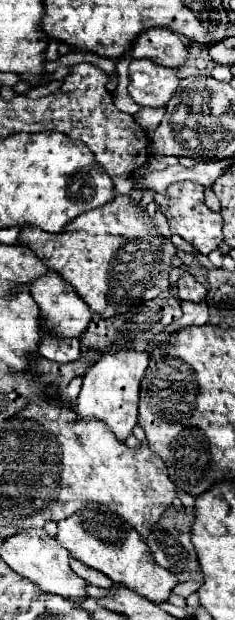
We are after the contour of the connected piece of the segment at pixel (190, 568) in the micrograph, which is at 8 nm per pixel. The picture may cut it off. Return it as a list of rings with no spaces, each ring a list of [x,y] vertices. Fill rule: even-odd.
[[[170,507],[164,517],[156,523],[152,535],[146,539],[156,563],[164,569],[168,569],[170,573],[174,573],[178,577],[178,585],[172,589],[176,595],[180,597],[188,597],[190,593],[198,591],[198,587],[202,585],[202,573],[198,567],[198,559],[196,559],[196,551],[194,545],[190,543],[190,525],[192,525],[192,517],[194,513],[190,511],[176,511],[174,507]]]

